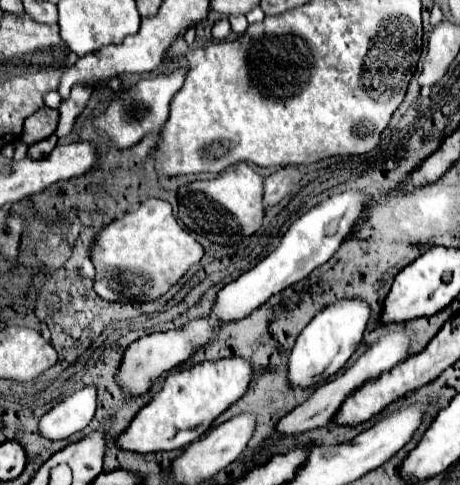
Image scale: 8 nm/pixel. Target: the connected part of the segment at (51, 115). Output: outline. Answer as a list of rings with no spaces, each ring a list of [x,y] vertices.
[[[50,107],[38,109],[32,117],[28,117],[24,121],[22,141],[26,141],[28,145],[32,145],[34,141],[42,141],[42,139],[50,137],[56,131],[58,115],[60,115],[58,109],[50,109]]]

